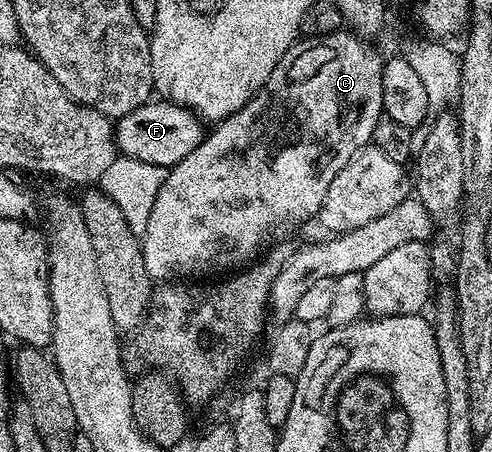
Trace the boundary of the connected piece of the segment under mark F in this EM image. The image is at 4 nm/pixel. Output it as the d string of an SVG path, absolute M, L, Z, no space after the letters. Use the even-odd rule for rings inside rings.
M149 101L134 113L115 120L116 150L120 155L129 155L138 161L150 161L165 169L178 165L182 157L187 157L198 149L206 134L205 124L195 111L167 101Z

